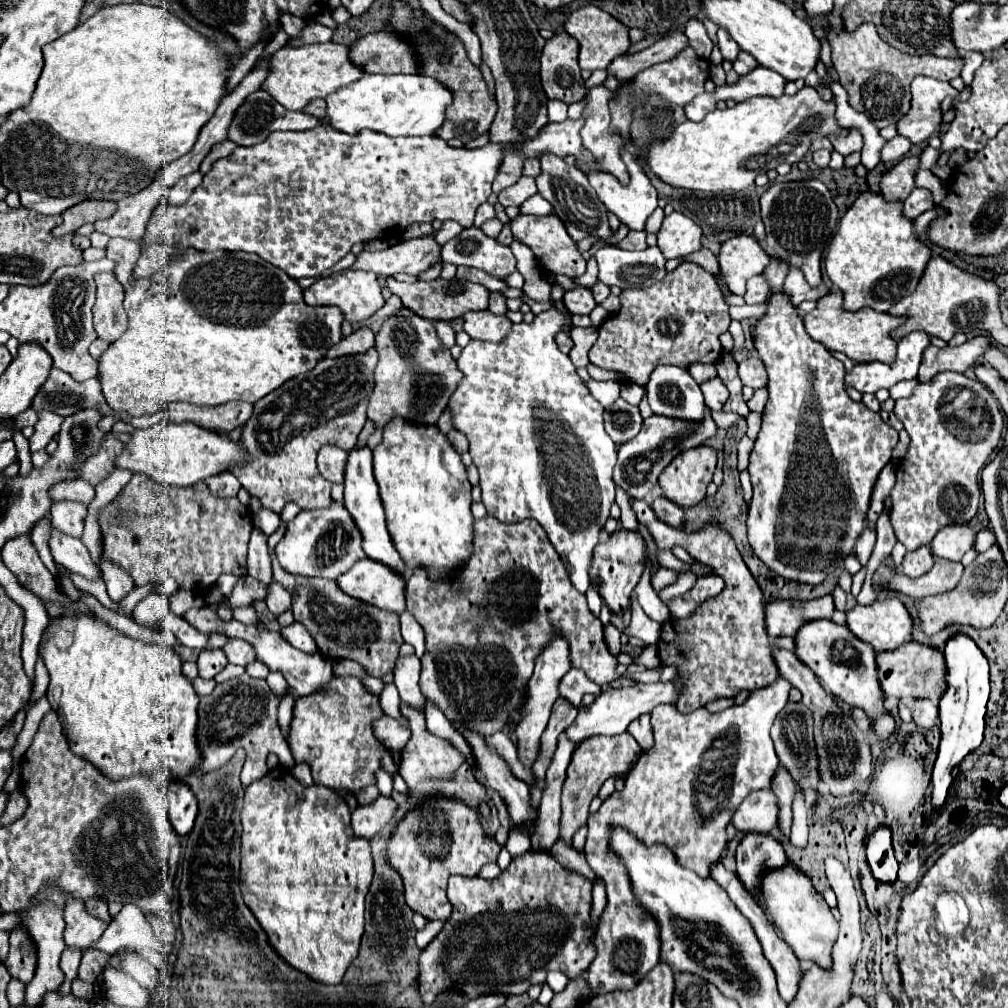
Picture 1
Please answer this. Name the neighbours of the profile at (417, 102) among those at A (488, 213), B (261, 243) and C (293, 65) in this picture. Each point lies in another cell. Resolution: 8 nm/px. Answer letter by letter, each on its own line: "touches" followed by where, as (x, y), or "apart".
A: apart
B: touches (380, 133)
C: touches (344, 85)

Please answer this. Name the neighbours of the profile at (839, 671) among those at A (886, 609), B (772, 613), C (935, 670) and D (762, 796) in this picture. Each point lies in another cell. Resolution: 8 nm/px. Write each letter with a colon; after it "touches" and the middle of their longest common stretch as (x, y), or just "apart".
A: touches (860, 639)
B: touches (810, 621)
C: touches (877, 677)
D: apart

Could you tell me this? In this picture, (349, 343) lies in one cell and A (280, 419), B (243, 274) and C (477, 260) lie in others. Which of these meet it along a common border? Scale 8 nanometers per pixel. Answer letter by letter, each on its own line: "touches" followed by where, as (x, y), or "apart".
A: touches (350, 355)
B: touches (332, 346)
C: apart

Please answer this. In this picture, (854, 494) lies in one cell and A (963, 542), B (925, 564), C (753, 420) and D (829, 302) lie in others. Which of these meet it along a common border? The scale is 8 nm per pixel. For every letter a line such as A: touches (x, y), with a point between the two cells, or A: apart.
A: apart
B: apart
C: touches (759, 427)
D: touches (810, 335)

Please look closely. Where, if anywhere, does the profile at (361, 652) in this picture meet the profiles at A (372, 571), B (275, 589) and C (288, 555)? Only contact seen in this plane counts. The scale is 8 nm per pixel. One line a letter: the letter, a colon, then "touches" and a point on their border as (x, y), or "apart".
A: touches (365, 601)
B: touches (285, 589)
C: touches (313, 576)

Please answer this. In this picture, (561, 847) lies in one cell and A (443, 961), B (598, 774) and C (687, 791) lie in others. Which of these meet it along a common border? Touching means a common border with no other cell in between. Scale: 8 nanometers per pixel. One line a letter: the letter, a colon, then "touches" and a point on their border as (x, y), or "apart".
A: touches (569, 869)
B: touches (565, 841)
C: touches (590, 865)

